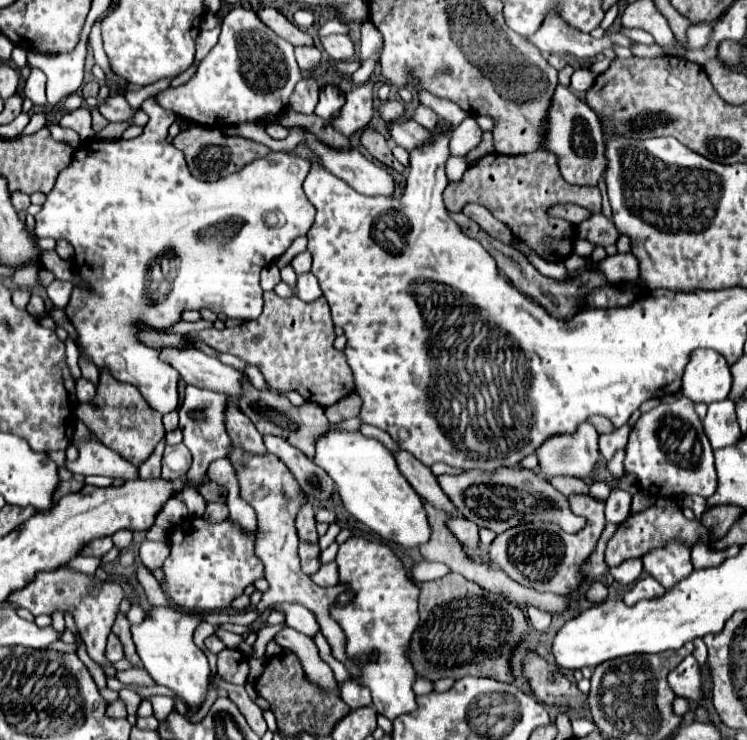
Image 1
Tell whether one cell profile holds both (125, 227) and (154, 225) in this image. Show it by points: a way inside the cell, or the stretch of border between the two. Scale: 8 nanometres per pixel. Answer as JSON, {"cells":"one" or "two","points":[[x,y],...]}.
{"cells":"one","points":[[140,225]]}

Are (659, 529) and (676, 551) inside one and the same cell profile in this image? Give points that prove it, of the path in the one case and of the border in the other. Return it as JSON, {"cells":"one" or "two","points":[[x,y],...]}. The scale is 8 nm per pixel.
{"cells":"two","points":[[641,558],[654,548],[664,547],[673,539],[680,539],[685,545],[691,547]]}

